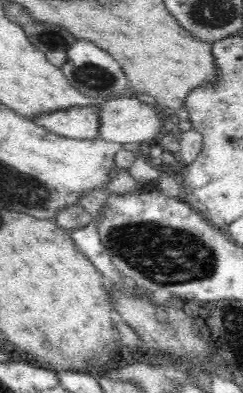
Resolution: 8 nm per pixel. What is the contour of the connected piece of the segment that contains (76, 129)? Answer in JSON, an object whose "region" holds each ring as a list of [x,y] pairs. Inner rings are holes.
{"region":[[[71,107],[63,111],[49,112],[33,118],[33,121],[54,133],[79,140],[99,137],[101,107]]]}

